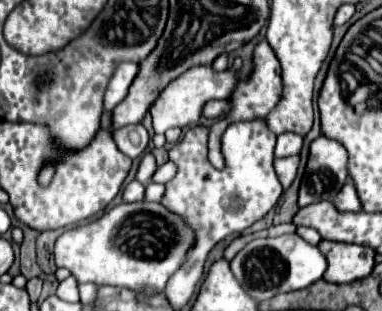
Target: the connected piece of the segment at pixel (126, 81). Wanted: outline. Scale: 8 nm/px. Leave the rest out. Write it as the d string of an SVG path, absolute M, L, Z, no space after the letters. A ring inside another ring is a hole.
M121 62L117 64L103 96L103 110L111 112L123 98L125 92L129 90L129 84L133 82L133 76L137 74L137 64L135 62Z

